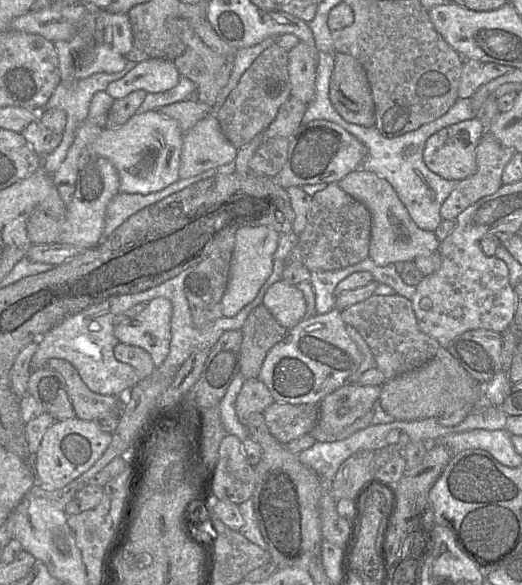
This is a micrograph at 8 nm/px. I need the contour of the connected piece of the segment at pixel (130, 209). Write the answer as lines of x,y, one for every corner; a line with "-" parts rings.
197,176
185,179
179,178
164,189
149,194
128,194
119,192
107,205
103,228
103,238
109,236
130,216
144,207
154,204
163,198
186,188
189,185
209,177
211,176
200,179
198,179

